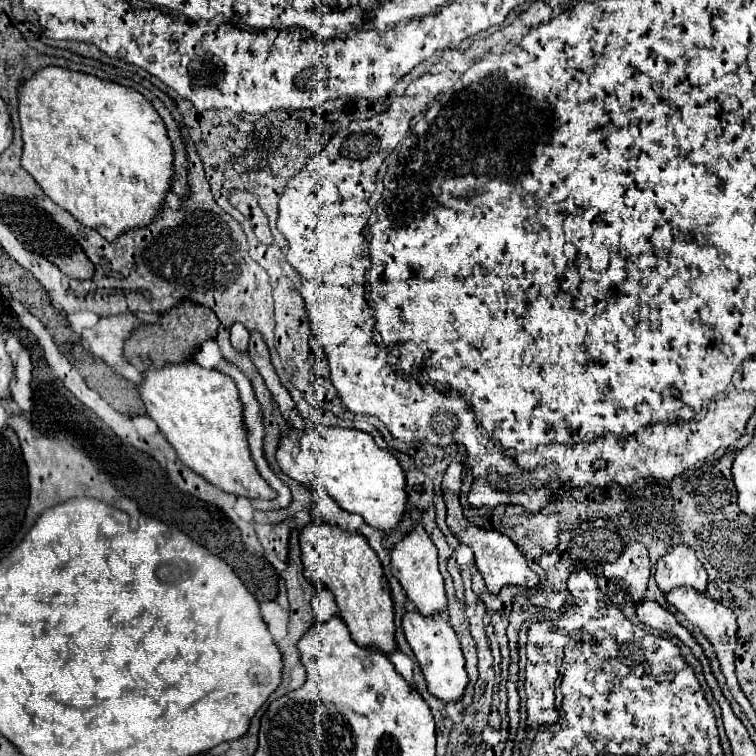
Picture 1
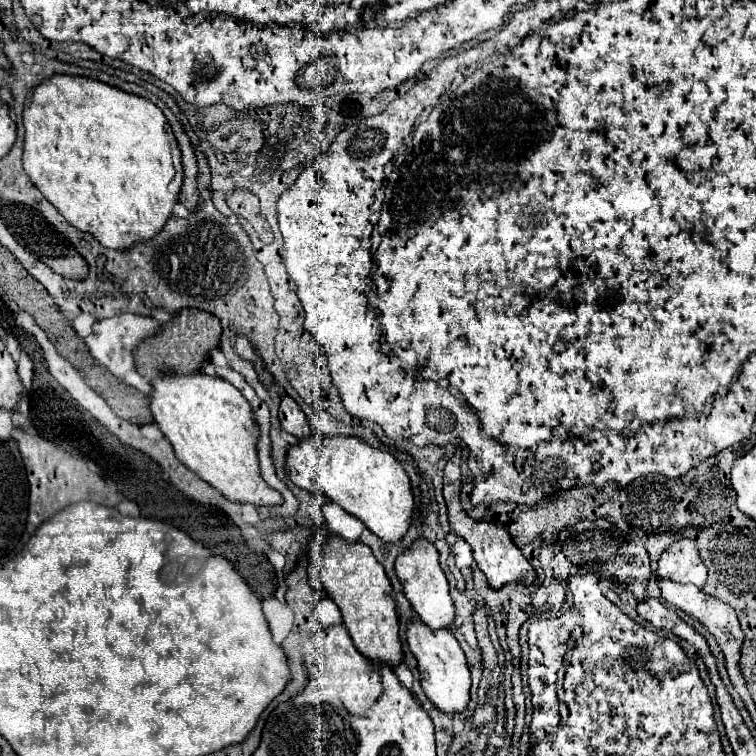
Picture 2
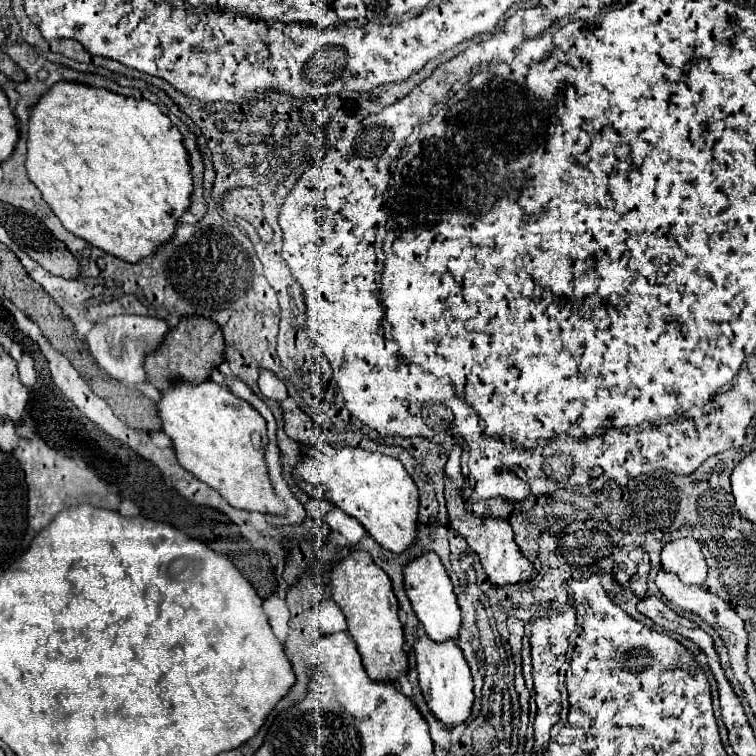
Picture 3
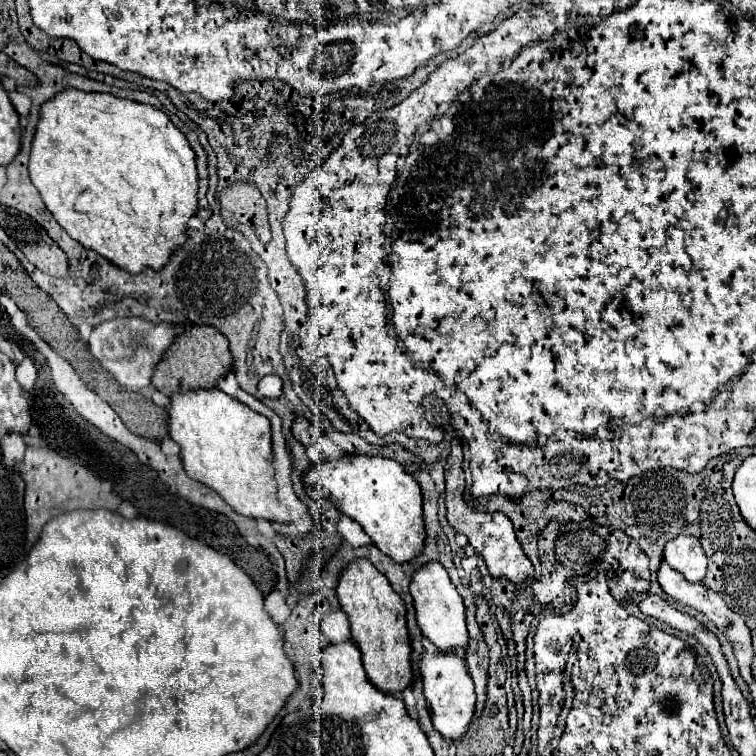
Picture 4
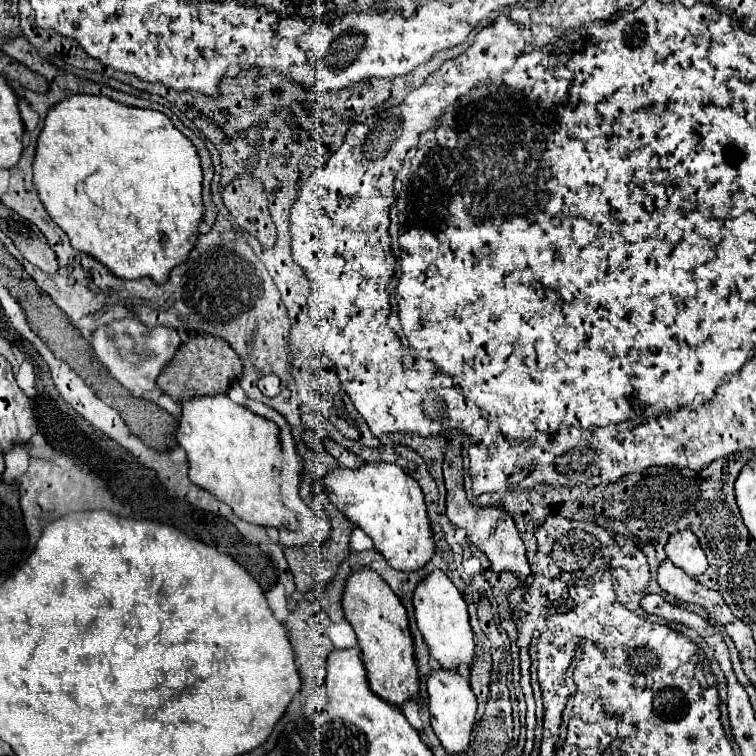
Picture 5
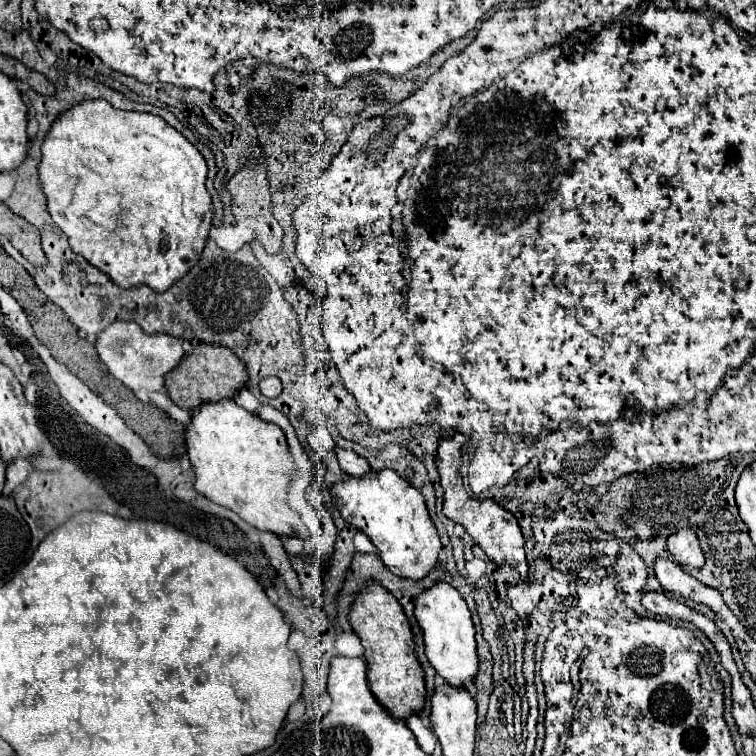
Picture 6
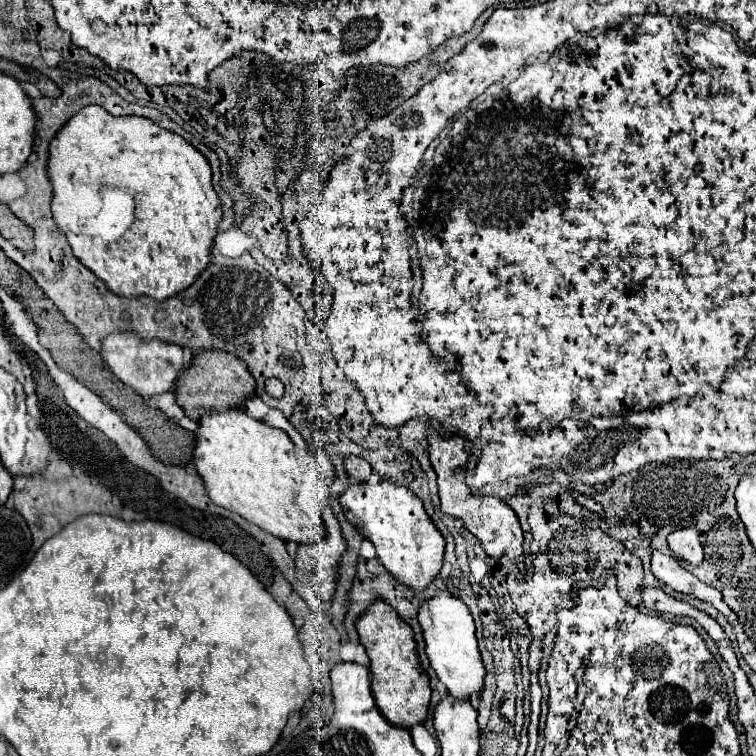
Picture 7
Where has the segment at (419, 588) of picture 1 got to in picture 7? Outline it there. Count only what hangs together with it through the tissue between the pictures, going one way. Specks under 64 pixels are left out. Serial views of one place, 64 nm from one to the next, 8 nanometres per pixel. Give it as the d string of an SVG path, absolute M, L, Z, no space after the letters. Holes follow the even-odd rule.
M448 590L436 592L436 596L424 602L424 606L420 608L418 622L424 630L426 656L430 660L430 666L434 668L440 682L446 686L448 694L454 700L480 698L484 690L486 668L484 668L478 642L474 636L474 620L466 604L460 598L454 598Z

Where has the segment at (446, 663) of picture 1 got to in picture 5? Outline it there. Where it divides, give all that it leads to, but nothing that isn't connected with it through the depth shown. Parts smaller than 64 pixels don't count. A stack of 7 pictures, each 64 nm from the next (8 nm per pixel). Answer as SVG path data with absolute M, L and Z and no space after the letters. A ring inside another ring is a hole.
M438 666L428 678L428 708L430 724L444 750L450 754L464 754L470 746L470 732L476 716L476 696L470 688L468 678L462 672L442 672Z

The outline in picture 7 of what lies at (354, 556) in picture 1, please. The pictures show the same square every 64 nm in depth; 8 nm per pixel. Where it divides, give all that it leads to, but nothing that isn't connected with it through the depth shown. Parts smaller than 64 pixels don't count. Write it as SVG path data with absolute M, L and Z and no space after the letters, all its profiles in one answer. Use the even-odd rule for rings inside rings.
M378 600L376 604L372 604L372 608L368 608L368 616L362 616L356 622L356 630L360 634L362 646L366 648L366 654L372 660L370 662L372 692L382 716L390 724L406 730L424 724L430 708L432 688L430 688L430 678L426 670L420 666L416 656L416 642L412 628L408 628L408 624L404 624L400 616L396 616L396 612L388 608L388 604Z

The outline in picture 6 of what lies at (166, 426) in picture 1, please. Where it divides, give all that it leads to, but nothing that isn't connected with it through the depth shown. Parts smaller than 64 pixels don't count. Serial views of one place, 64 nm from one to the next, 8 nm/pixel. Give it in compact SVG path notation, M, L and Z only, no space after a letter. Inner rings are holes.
M234 400L202 404L186 426L188 458L196 472L196 490L208 500L230 508L242 520L280 536L310 538L304 518L288 504L288 482L294 460L288 452L284 432L240 408Z

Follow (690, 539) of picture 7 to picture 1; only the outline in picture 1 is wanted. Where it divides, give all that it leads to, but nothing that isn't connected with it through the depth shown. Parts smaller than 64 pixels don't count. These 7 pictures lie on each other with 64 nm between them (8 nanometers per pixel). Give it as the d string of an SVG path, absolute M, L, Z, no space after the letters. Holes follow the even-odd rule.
M676 546L656 564L656 584L662 592L678 586L692 586L706 592L706 570L690 546Z

